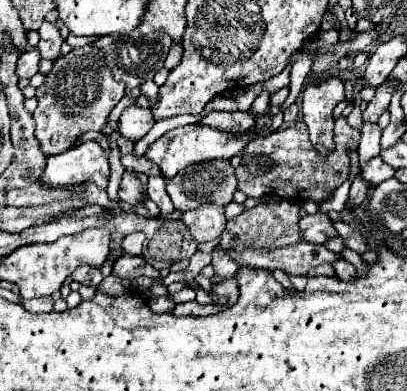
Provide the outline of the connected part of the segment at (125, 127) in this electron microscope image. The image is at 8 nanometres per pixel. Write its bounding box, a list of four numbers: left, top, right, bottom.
[119,103,155,141]

